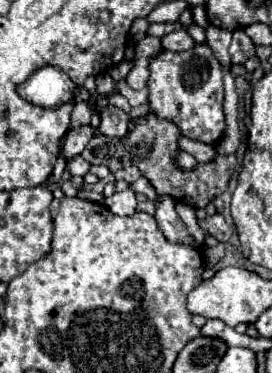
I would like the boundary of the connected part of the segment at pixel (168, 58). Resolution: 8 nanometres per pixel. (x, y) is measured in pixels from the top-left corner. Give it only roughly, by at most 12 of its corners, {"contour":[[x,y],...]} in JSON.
{"contour":[[206,43],[150,63],[150,107],[216,145],[220,63]]}

